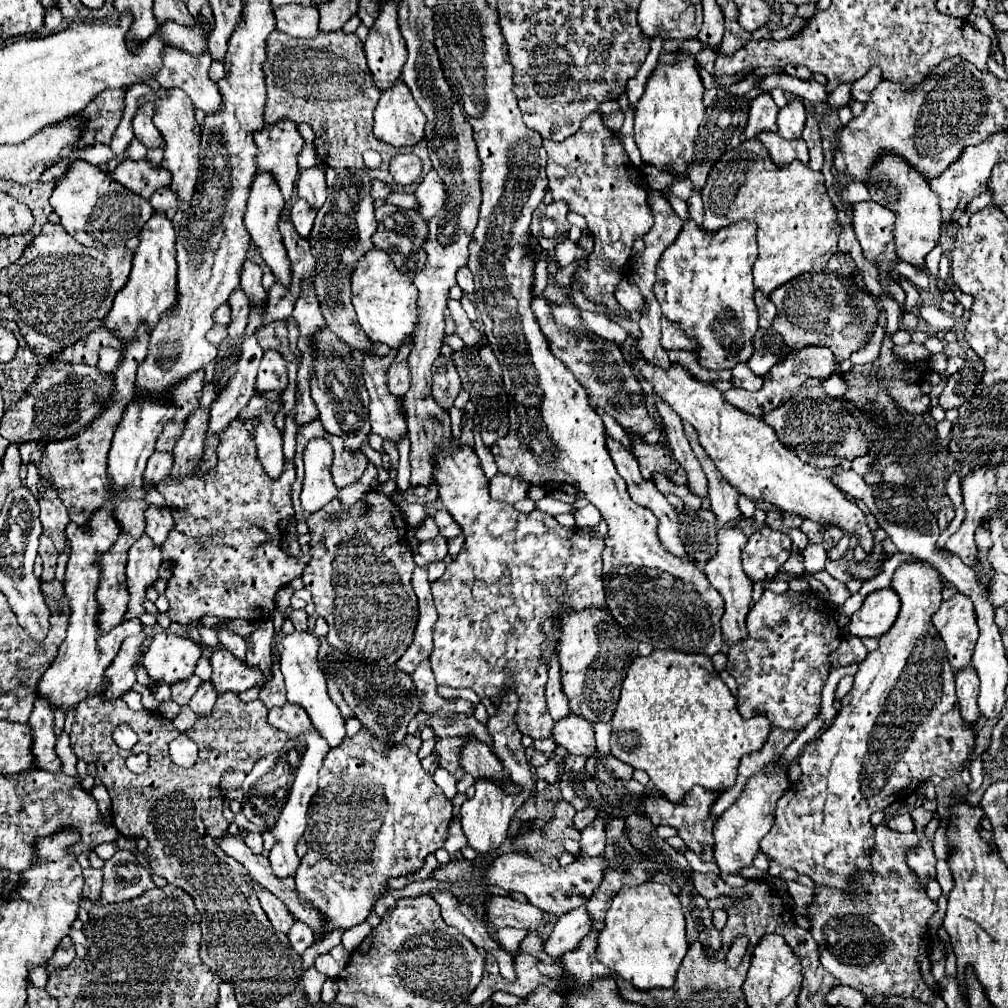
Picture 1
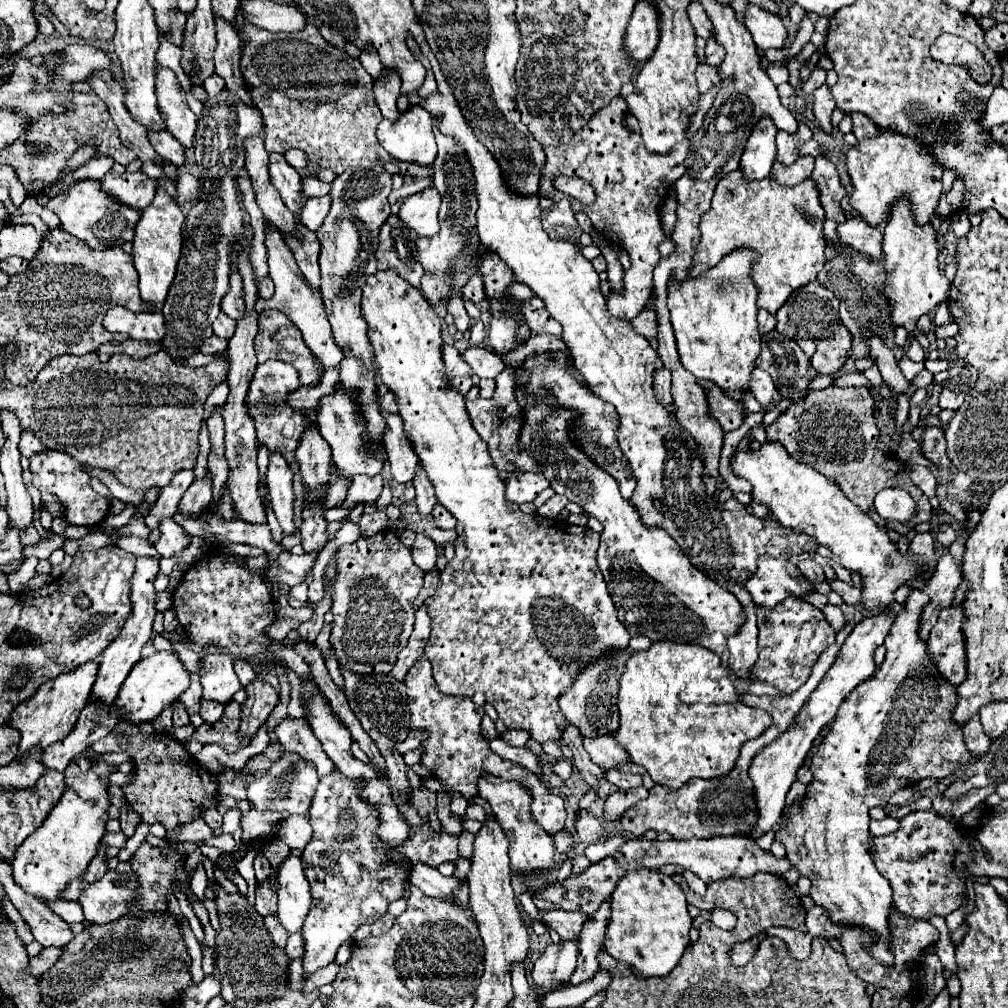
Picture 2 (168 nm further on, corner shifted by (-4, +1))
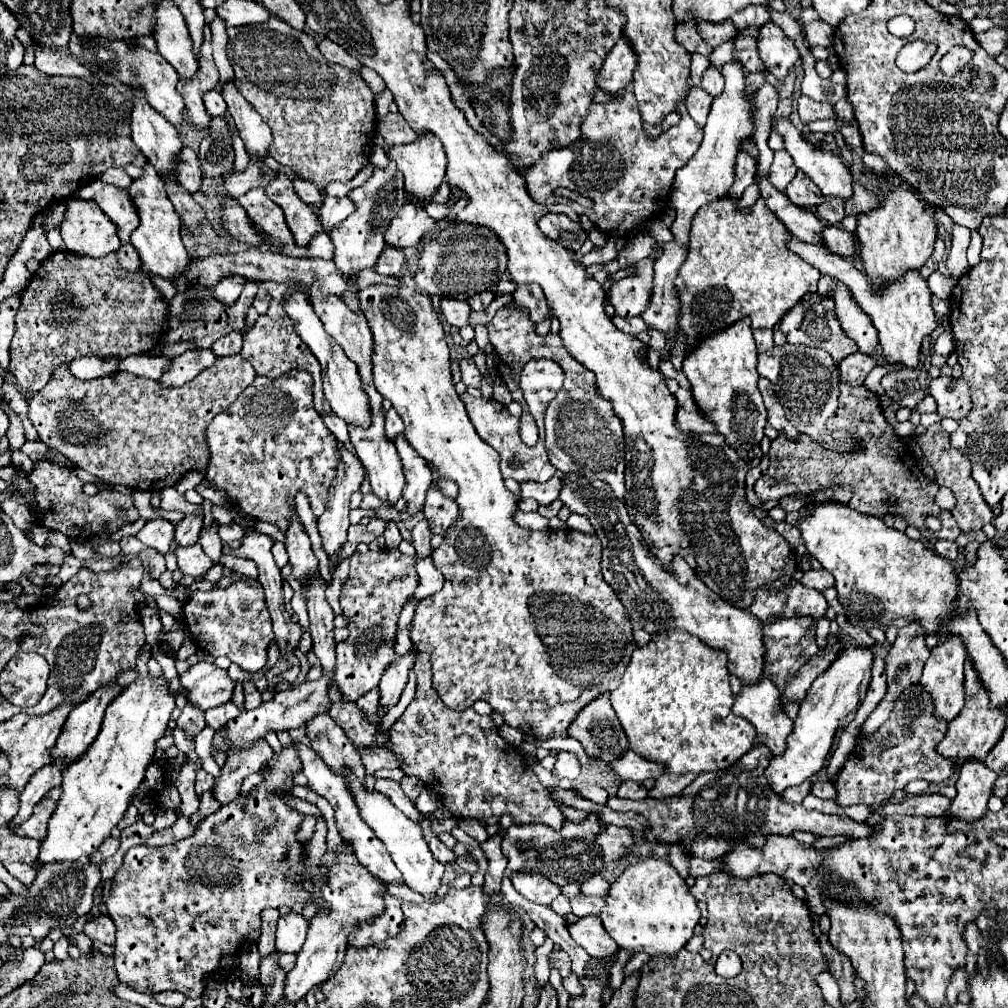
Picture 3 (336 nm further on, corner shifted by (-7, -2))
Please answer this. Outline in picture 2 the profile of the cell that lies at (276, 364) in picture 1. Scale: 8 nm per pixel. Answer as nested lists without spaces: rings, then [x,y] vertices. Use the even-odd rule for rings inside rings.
[[[268,360],[268,364],[258,364],[248,388],[248,396],[246,396],[248,414],[254,418],[254,424],[256,424],[256,444],[266,446],[270,454],[280,452],[288,464],[296,462],[294,450],[298,448],[300,438],[304,434],[304,422],[310,420],[317,424],[317,411],[310,409],[296,411],[286,404],[288,394],[298,388],[300,388],[300,380],[292,364]]]

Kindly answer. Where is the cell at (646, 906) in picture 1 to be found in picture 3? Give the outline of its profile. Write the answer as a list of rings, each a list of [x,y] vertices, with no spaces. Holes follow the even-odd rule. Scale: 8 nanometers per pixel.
[[[647,857],[629,865],[617,877],[609,889],[607,905],[599,917],[619,949],[629,953],[643,951],[651,957],[657,957],[677,955],[693,937],[693,927],[699,923],[701,913],[685,879],[681,879],[665,859]]]

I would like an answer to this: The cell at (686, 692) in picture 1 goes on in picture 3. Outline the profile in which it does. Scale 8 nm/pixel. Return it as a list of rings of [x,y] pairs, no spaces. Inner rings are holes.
[[[687,631],[659,633],[645,647],[637,647],[631,655],[621,685],[611,693],[609,699],[621,721],[621,727],[625,729],[629,747],[637,755],[659,763],[665,775],[681,777],[687,773],[699,775],[721,771],[733,765],[755,745],[755,727],[731,713],[733,691],[729,687],[727,653],[707,649],[705,643]]]

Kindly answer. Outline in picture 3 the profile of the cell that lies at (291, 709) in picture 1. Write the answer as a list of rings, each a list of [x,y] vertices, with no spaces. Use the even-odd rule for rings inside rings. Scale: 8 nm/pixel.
[[[291,743],[291,747],[297,751],[297,755],[299,755],[301,763],[303,763],[303,769],[301,769],[301,771],[303,771],[305,777],[309,779],[307,787],[313,789],[317,795],[325,797],[325,799],[333,805],[333,809],[335,809],[335,819],[337,819],[337,829],[339,829],[341,835],[347,835],[347,839],[351,841],[351,845],[353,845],[353,849],[355,849],[357,859],[359,859],[375,877],[383,879],[385,883],[403,883],[403,875],[399,875],[399,869],[393,865],[391,855],[387,853],[387,849],[383,847],[383,843],[373,835],[373,831],[363,823],[363,819],[361,819],[361,815],[359,815],[359,809],[357,809],[355,801],[353,801],[353,795],[347,791],[345,779],[339,777],[339,775],[335,775],[335,771],[331,771],[331,767],[327,767],[327,763],[323,763],[323,759],[321,759],[311,747],[307,747],[307,745],[303,745],[303,743],[299,743],[299,745],[297,745],[297,743]]]

